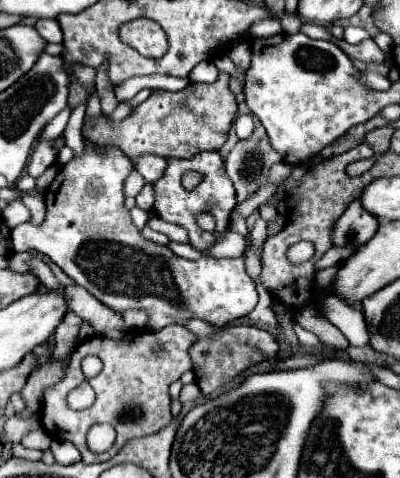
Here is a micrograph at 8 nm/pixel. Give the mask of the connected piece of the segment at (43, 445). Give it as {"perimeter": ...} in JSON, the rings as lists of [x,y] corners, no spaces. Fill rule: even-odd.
{"perimeter":[[[40,427],[40,429],[34,429],[34,431],[30,431],[30,433],[26,433],[24,437],[22,437],[22,445],[24,447],[28,447],[28,449],[40,449],[40,451],[46,451],[48,447],[50,447],[50,441],[52,441],[52,437]]]}

